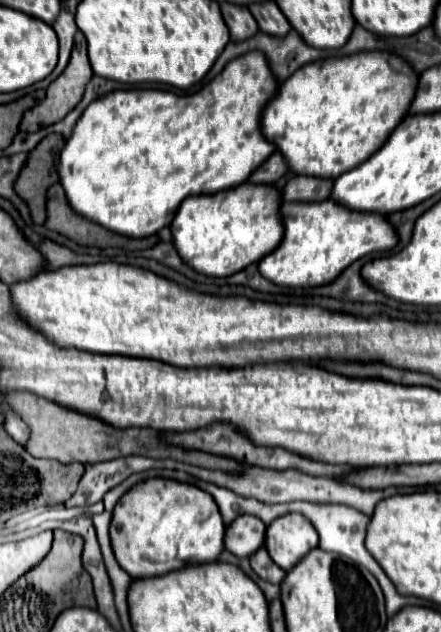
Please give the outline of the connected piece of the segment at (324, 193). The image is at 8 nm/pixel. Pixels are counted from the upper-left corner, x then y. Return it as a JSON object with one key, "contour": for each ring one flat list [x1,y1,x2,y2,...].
{"contour":[[293,177,283,189,283,201,325,201,333,189,333,179]]}

